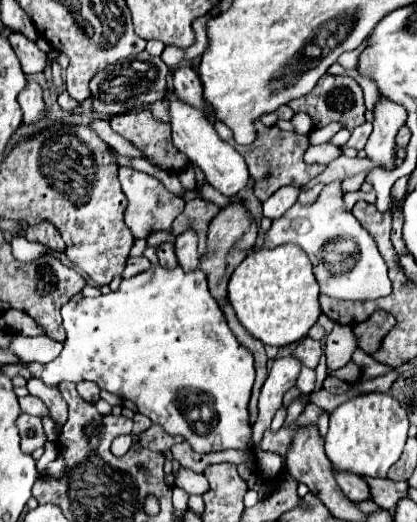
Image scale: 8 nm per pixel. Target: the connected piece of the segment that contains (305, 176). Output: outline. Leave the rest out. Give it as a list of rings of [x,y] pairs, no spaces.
[[[215,122],[213,126],[215,126],[217,134],[225,142],[229,142],[245,158],[247,168],[249,168],[249,174],[255,180],[253,192],[255,192],[255,196],[261,202],[267,200],[273,192],[277,192],[283,186],[297,186],[297,188],[301,188],[309,180],[313,180],[315,176],[319,176],[325,170],[325,166],[319,166],[319,164],[311,164],[309,166],[309,164],[303,162],[303,154],[305,154],[307,144],[309,144],[307,142],[307,136],[301,136],[301,134],[295,134],[295,132],[285,132],[285,130],[277,128],[277,126],[271,126],[269,128],[263,122],[259,122],[257,124],[257,140],[253,142],[253,146],[239,146],[233,140],[233,132],[223,122]]]

